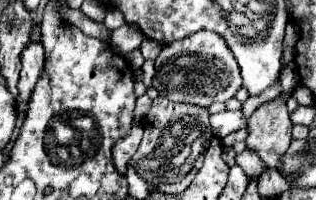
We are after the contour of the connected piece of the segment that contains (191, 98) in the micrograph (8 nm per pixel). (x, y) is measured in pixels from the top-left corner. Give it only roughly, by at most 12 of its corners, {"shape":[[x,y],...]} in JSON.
{"shape":[[211,30],[161,48],[153,88],[209,106],[241,88],[233,52]]}

